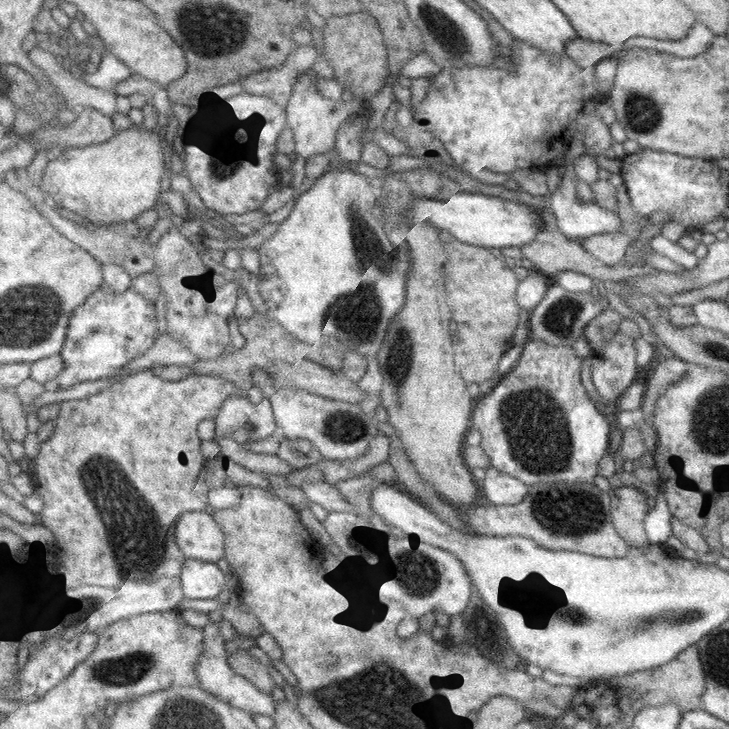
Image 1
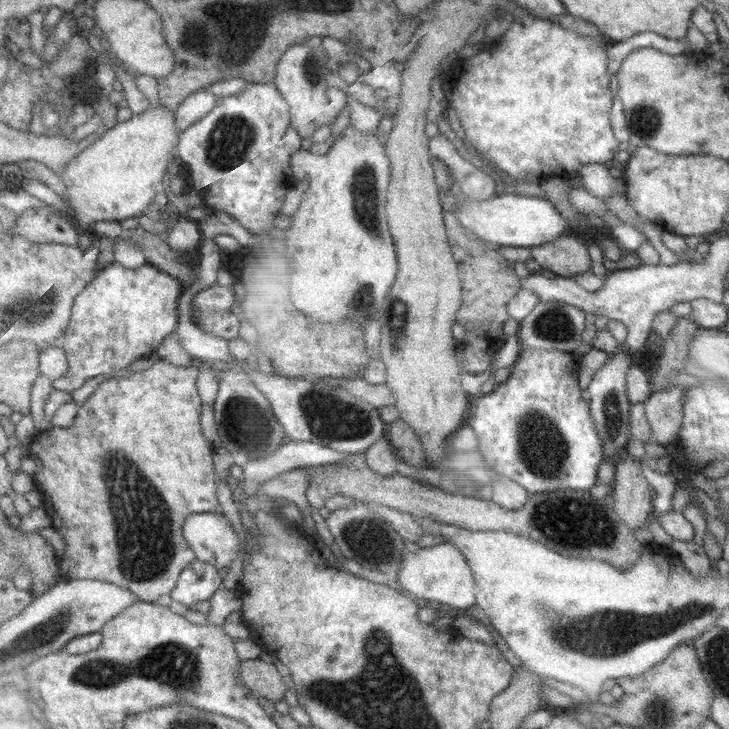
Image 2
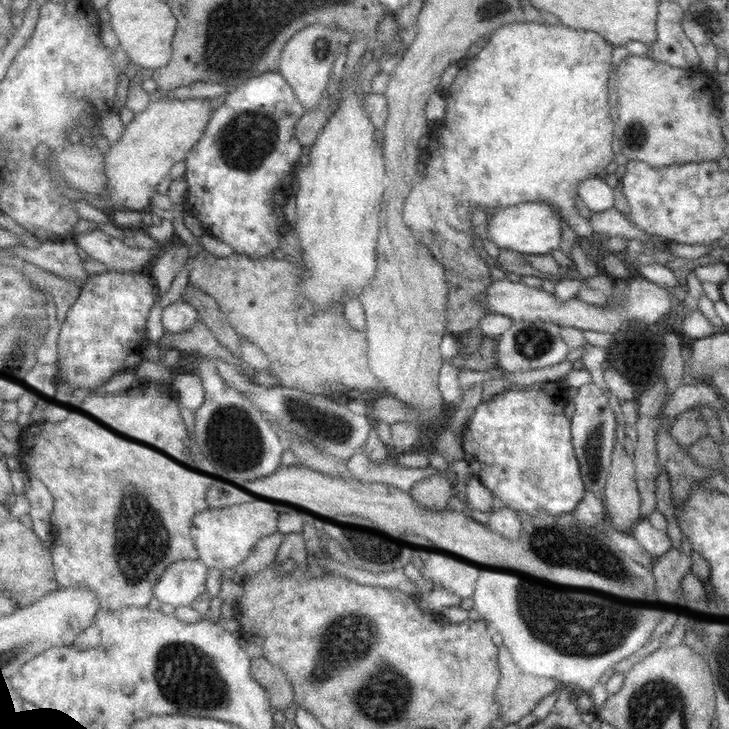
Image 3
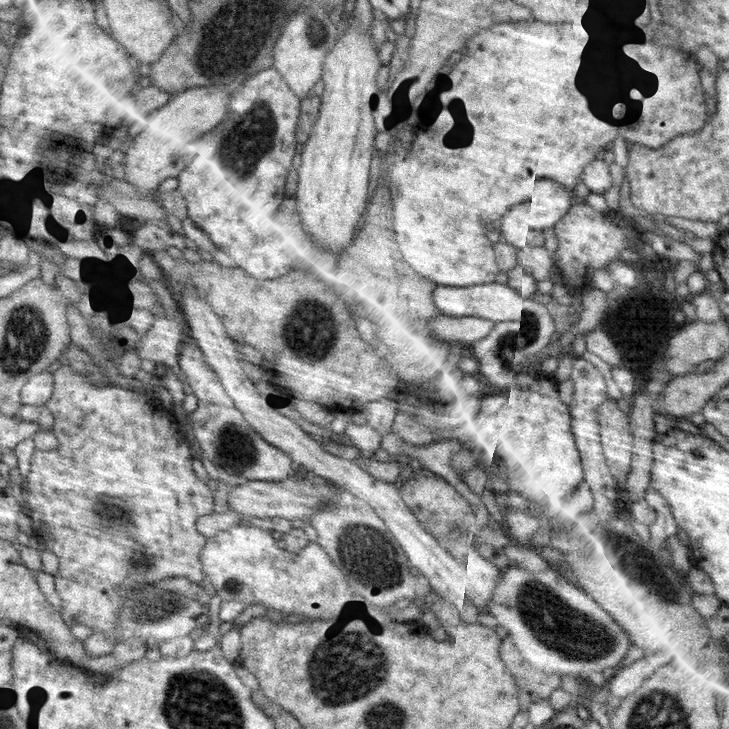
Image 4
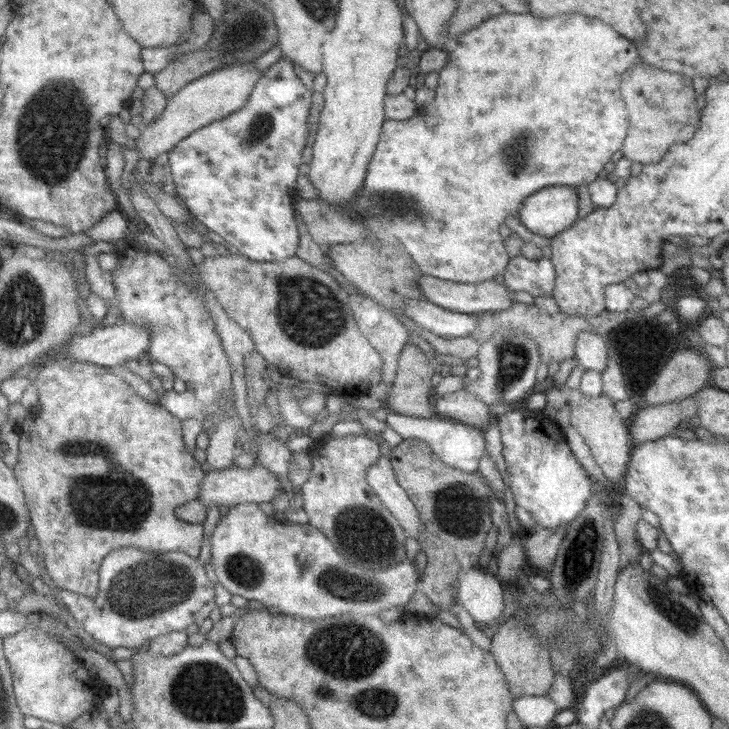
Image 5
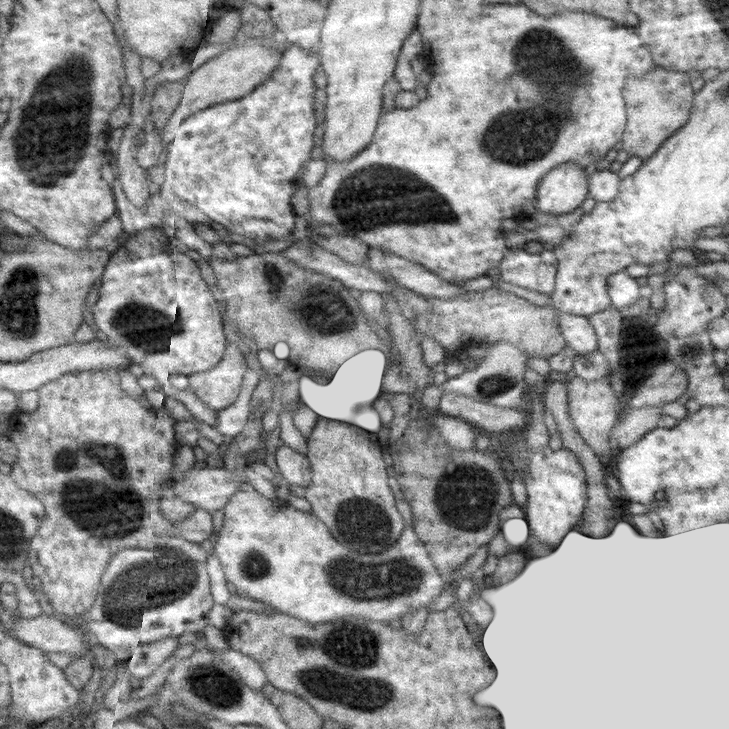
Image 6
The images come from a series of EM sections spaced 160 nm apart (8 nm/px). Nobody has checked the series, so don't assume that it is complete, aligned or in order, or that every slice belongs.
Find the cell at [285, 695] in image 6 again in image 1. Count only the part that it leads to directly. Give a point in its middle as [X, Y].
[245, 665]

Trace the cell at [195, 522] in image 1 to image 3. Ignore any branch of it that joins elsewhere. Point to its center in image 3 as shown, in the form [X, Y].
[227, 538]

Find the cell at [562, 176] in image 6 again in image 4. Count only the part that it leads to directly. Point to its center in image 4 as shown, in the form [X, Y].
[538, 204]

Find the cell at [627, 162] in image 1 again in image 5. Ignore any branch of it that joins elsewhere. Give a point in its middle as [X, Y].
[699, 188]

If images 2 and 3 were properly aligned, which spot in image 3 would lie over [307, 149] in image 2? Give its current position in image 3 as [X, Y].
[299, 158]

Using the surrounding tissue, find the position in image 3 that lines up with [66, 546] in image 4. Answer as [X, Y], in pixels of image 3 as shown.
[67, 522]

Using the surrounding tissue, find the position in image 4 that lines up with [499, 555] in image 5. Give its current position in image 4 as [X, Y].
[506, 549]

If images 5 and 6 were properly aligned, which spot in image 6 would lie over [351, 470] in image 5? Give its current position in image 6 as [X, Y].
[352, 462]

